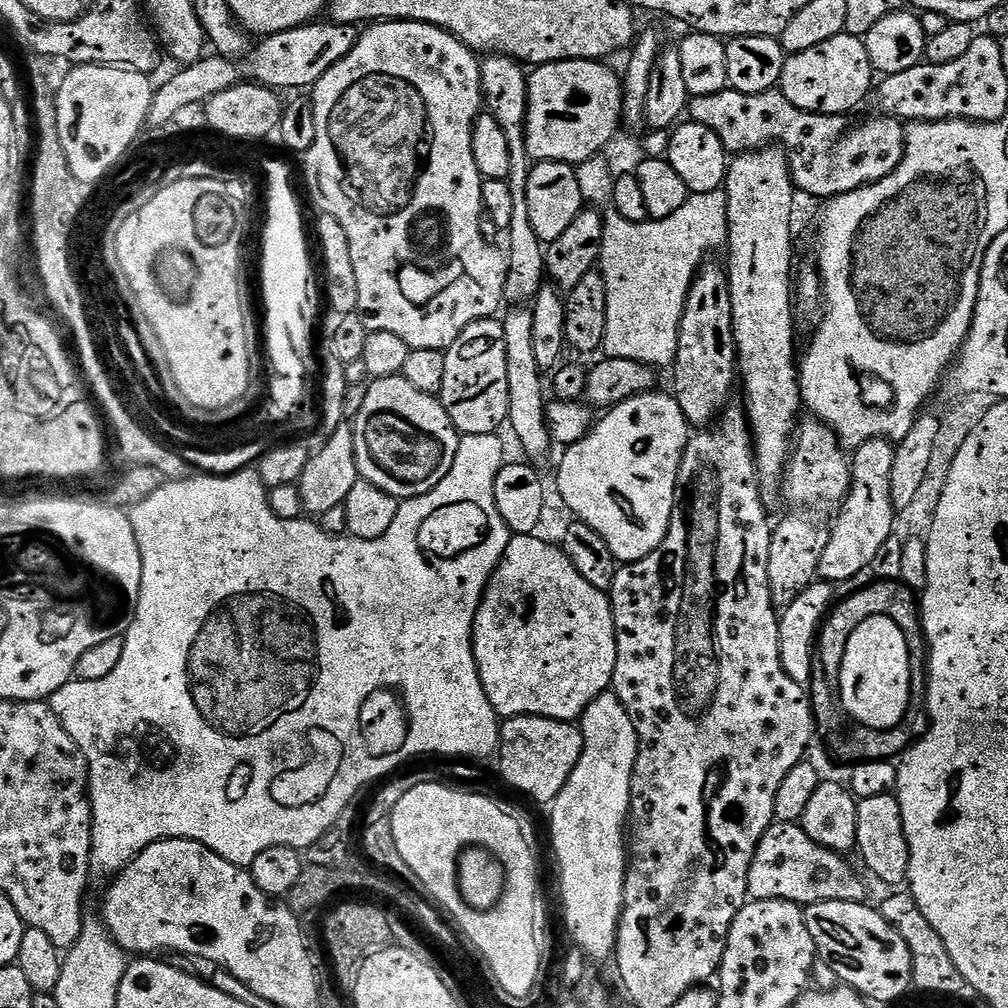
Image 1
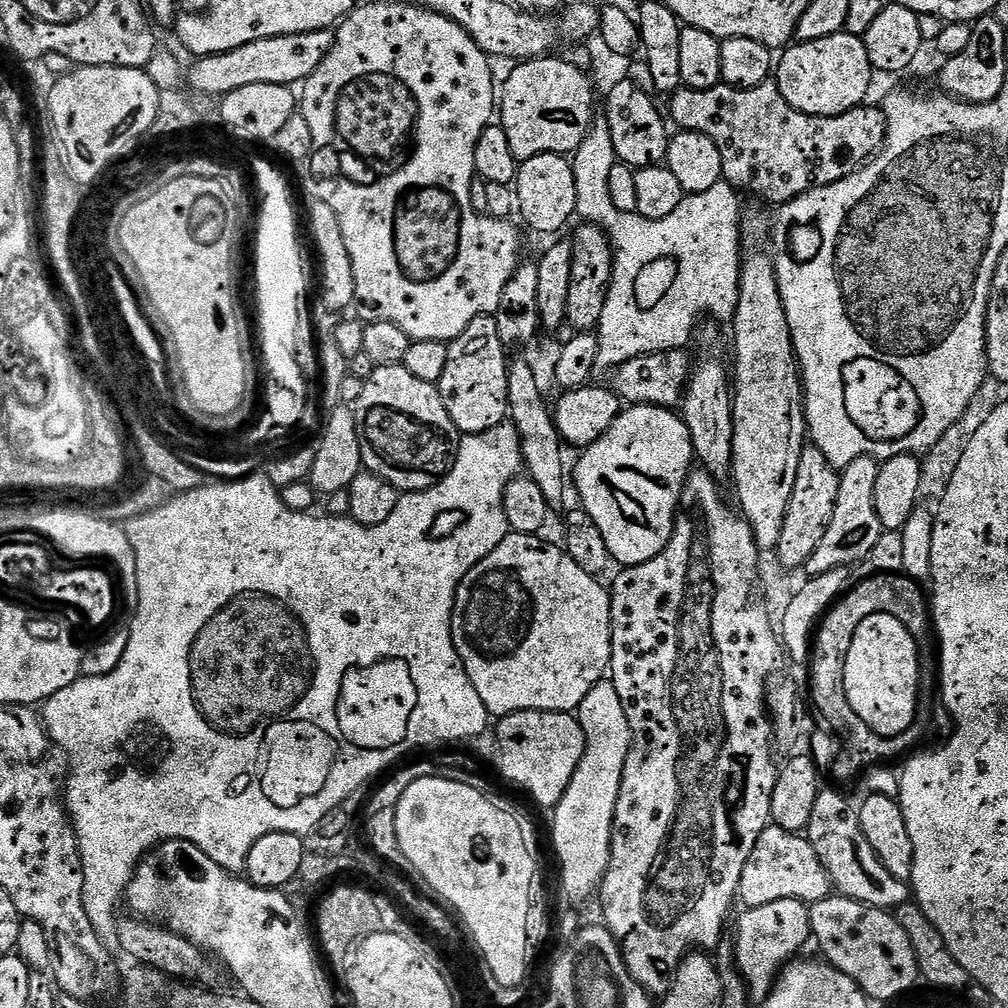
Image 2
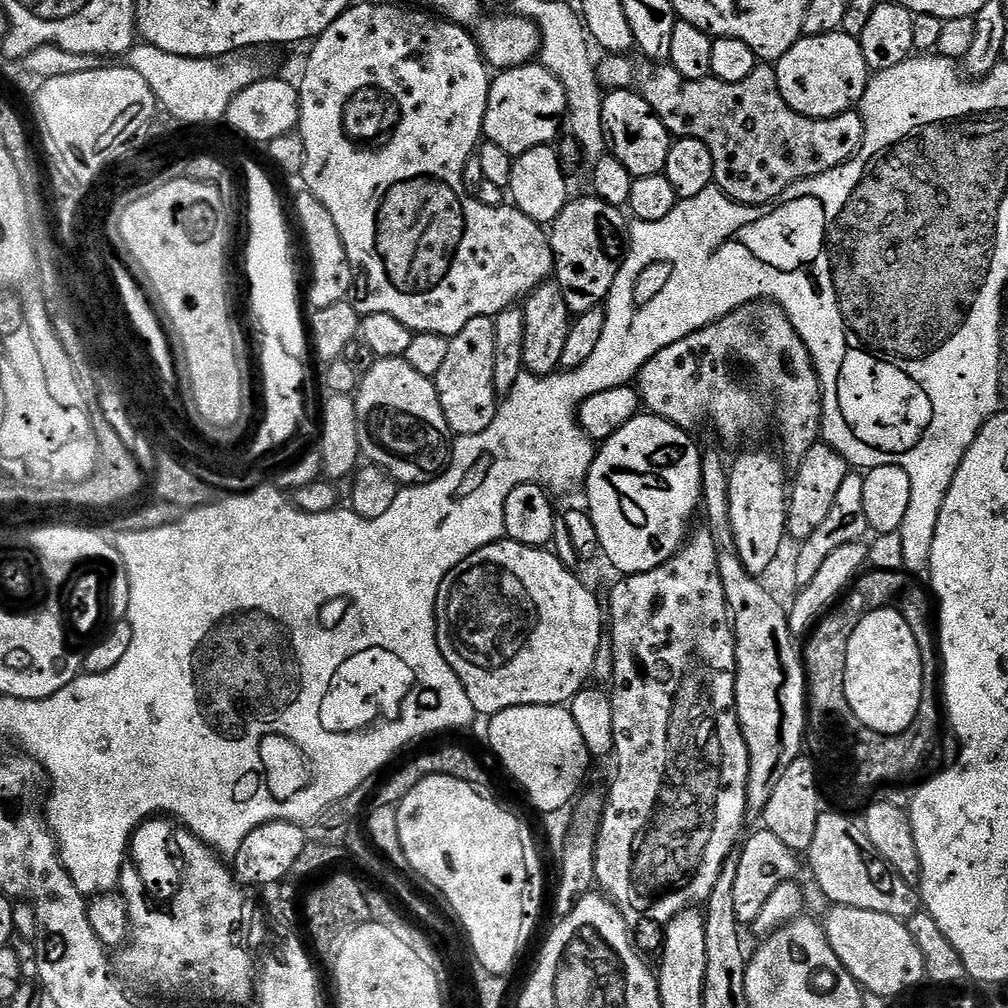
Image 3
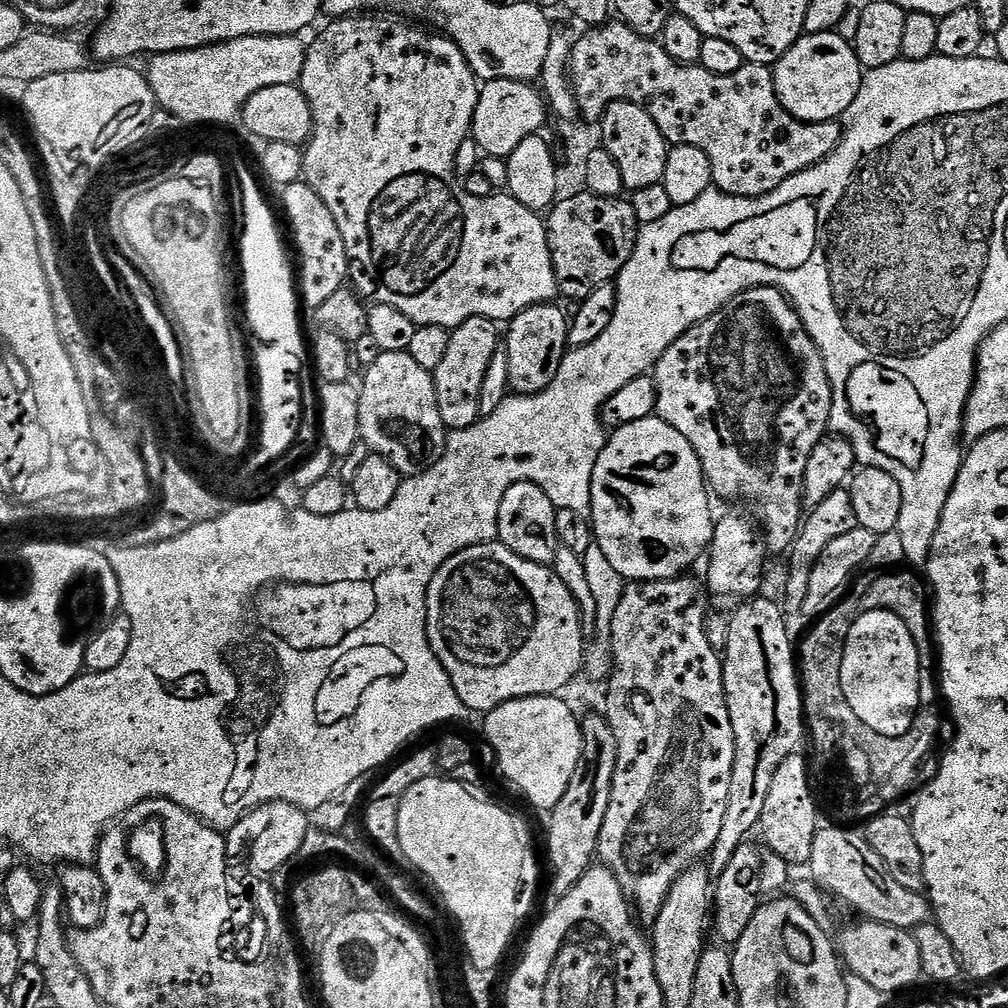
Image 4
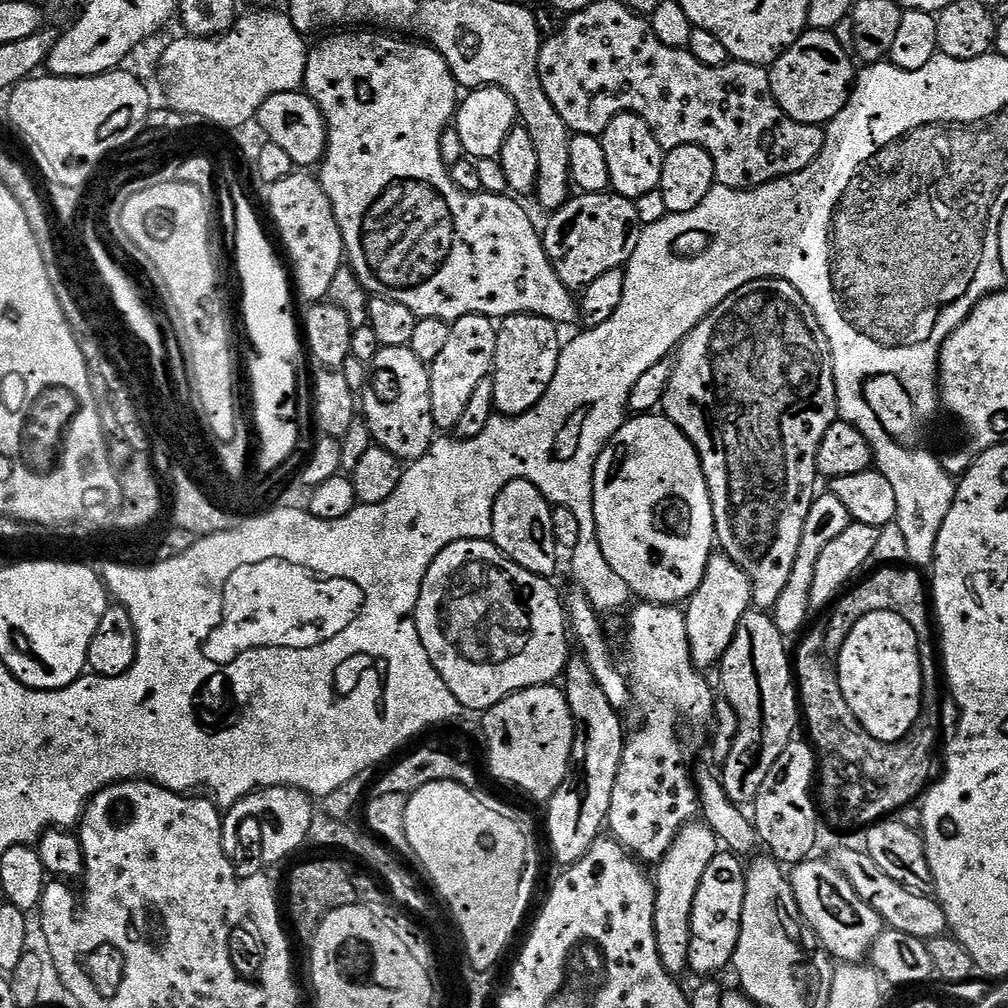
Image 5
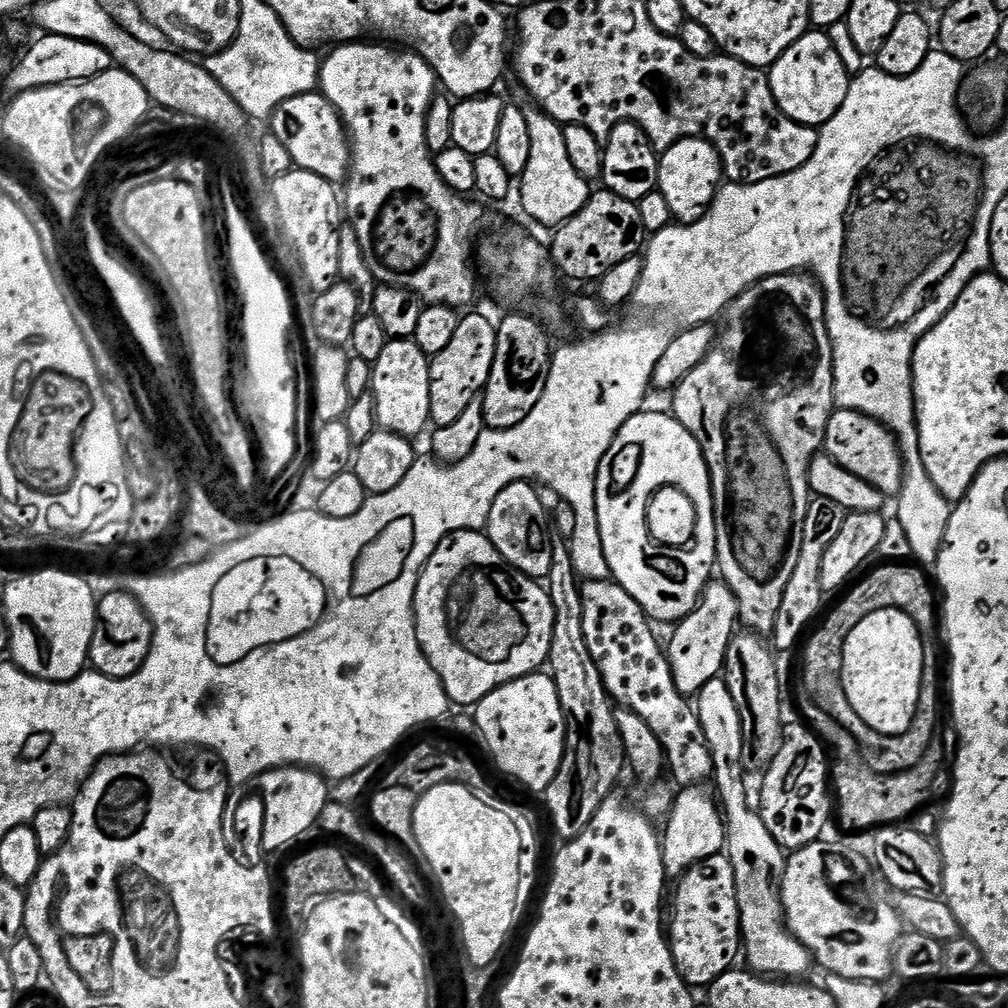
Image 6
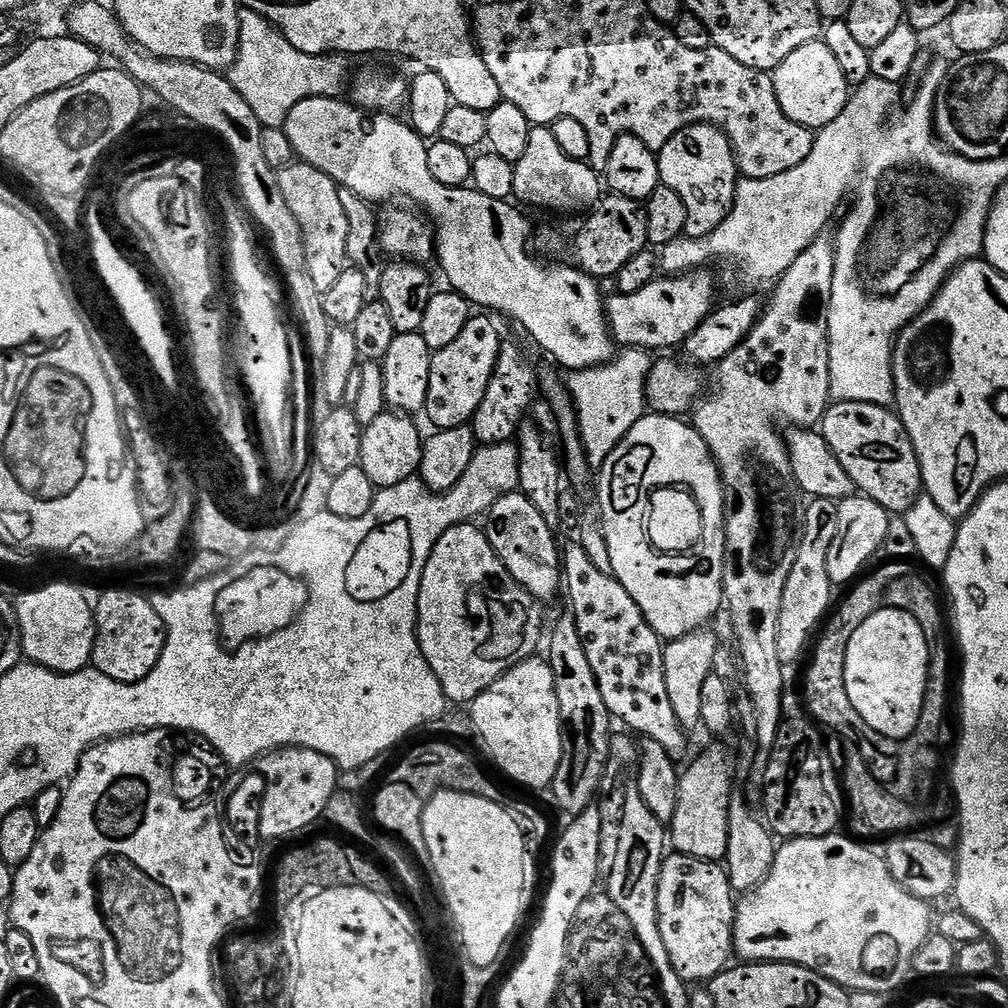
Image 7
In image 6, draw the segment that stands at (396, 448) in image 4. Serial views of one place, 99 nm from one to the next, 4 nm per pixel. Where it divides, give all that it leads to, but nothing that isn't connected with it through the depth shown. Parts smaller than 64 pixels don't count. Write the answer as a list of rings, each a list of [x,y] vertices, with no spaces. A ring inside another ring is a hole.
[[[392,338],[389,339],[386,350],[382,350],[382,354],[378,354],[378,358],[371,368],[370,391],[376,403],[377,425],[386,432],[416,438],[424,427],[429,427],[432,418],[430,414],[430,358],[417,346],[415,339],[397,340]]]

